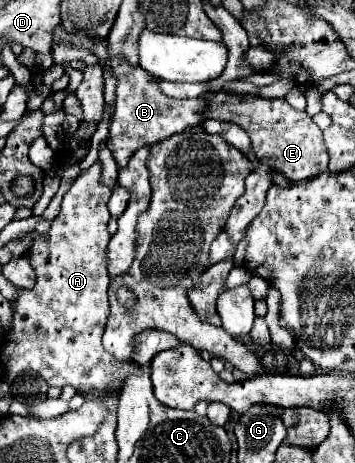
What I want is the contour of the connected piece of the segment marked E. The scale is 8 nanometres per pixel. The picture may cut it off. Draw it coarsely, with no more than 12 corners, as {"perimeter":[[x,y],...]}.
{"perimeter":[[210,93],[208,117],[244,127],[292,181],[326,171],[322,131],[286,99]]}

